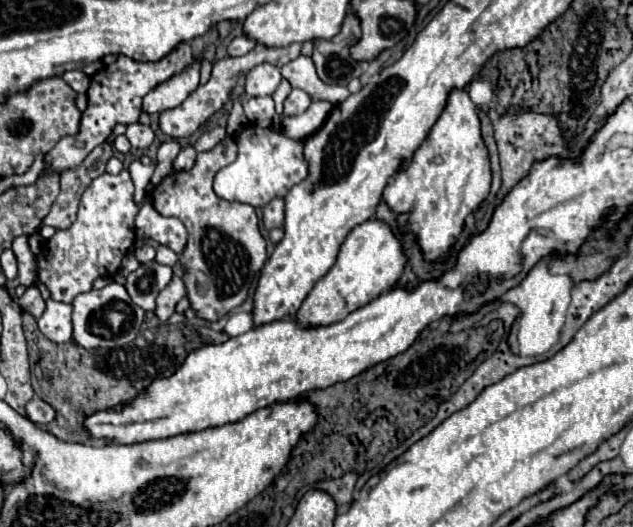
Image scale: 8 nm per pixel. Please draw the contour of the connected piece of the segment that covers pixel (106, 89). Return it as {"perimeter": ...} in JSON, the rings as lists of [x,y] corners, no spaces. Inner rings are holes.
{"perimeter":[[[187,42],[177,44],[165,58],[157,62],[137,62],[129,56],[117,56],[117,60],[103,70],[95,72],[91,76],[91,84],[87,88],[87,108],[81,116],[81,128],[77,136],[61,138],[47,154],[45,154],[45,170],[43,174],[61,174],[63,170],[77,168],[89,150],[103,144],[107,136],[113,132],[115,124],[133,124],[137,122],[137,116],[141,114],[141,100],[147,92],[151,92],[161,82],[169,80],[177,72],[181,72],[187,64],[193,62],[193,54]]]}

